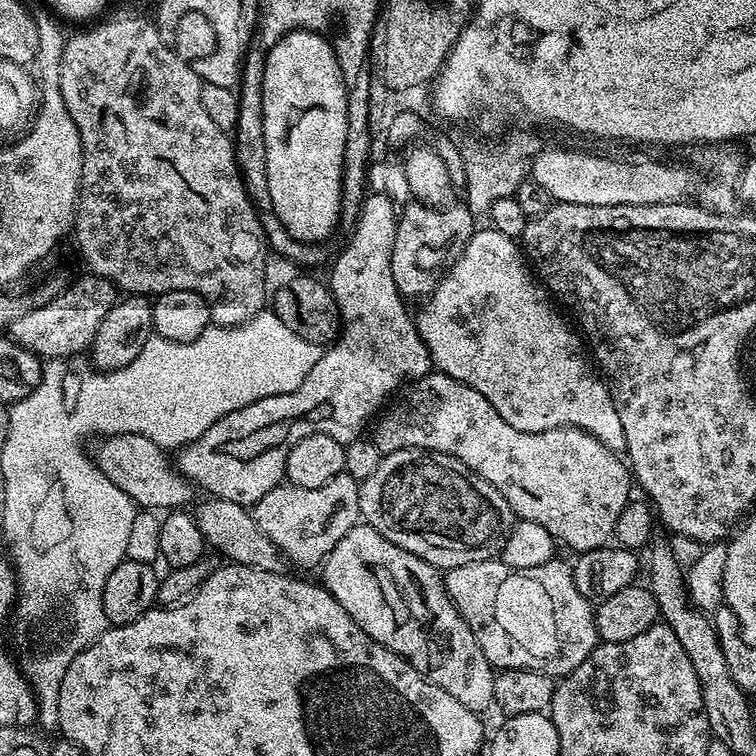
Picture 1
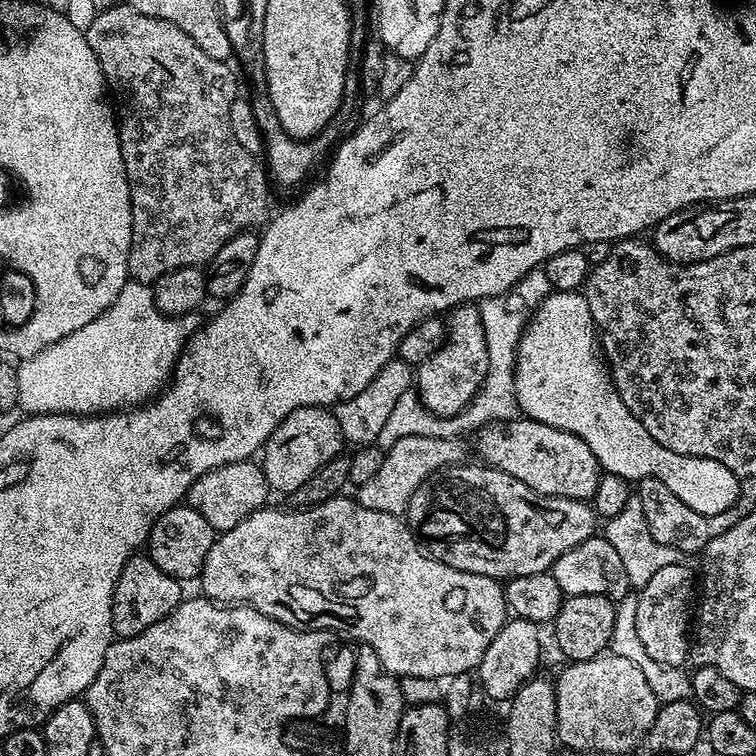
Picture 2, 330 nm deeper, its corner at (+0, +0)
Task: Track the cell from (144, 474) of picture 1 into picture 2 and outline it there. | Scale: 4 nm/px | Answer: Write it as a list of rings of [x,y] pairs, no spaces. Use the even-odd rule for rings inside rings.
[[[247,459],[211,468],[194,482],[194,486],[190,486],[186,497],[187,507],[198,510],[198,514],[202,514],[202,518],[210,522],[213,533],[234,530],[238,522],[242,522],[251,512],[257,512],[269,503],[270,489],[266,474],[259,463],[252,463],[256,462]]]

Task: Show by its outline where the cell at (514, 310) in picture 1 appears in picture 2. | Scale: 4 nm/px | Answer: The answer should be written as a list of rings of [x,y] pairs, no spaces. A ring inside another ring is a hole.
[[[553,290],[531,313],[528,327],[524,329],[516,351],[516,402],[527,419],[566,430],[582,438],[582,442],[590,446],[605,473],[626,478],[629,482],[639,482],[652,476],[659,484],[668,487],[676,497],[682,498],[682,502],[686,502],[690,510],[698,510],[698,514],[715,514],[717,510],[729,508],[734,503],[731,494],[736,487],[736,479],[726,466],[722,466],[722,462],[714,462],[714,458],[666,450],[666,446],[662,446],[662,442],[654,439],[650,430],[642,426],[642,422],[628,409],[626,402],[622,402],[602,355],[590,306],[580,292]]]

